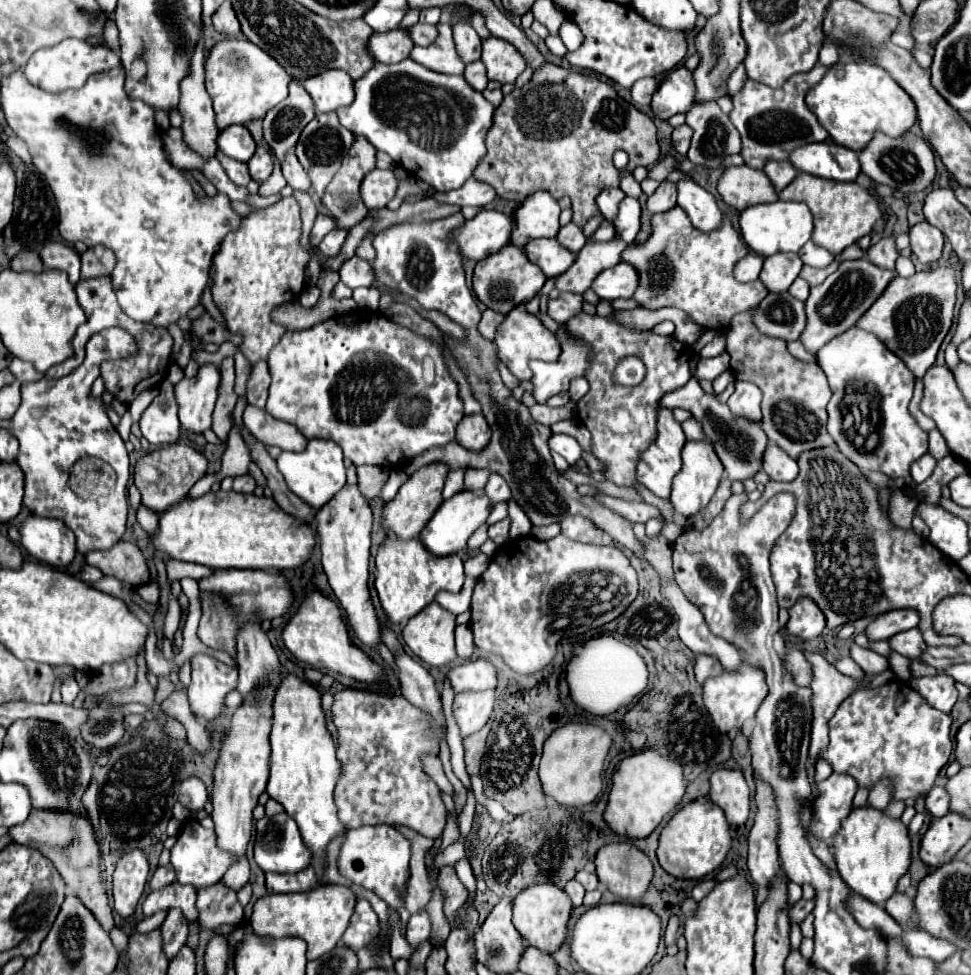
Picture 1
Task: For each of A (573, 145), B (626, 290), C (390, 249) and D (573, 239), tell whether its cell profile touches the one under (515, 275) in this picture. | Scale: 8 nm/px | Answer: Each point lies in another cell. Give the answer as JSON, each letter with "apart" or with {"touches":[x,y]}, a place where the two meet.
{"A":"apart","B":"apart","C":{"touches":[473,294]},"D":"apart"}

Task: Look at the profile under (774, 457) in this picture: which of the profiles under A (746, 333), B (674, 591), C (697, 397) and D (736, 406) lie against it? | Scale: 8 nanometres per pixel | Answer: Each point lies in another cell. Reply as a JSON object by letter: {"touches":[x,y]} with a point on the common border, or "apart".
{"A":{"touches":[783,450]},"B":"apart","C":{"touches":[763,455]},"D":"apart"}

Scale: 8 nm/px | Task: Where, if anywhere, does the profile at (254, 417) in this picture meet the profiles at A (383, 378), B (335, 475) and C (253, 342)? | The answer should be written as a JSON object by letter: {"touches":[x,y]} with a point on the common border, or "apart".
{"A":{"touches":[287,423]},"B":{"touches":[297,451]},"C":"apart"}

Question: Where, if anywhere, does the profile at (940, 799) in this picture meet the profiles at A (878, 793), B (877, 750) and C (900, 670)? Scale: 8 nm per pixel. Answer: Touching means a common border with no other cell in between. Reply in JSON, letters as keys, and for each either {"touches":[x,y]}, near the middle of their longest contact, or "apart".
{"A":"apart","B":{"touches":[932,785]},"C":"apart"}

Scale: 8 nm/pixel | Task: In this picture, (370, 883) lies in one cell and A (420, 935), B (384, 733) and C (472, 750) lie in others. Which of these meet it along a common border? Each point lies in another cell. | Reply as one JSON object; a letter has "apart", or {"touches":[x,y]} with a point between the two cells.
{"A":{"touches":[406,925]},"B":{"touches":[371,825]},"C":"apart"}

